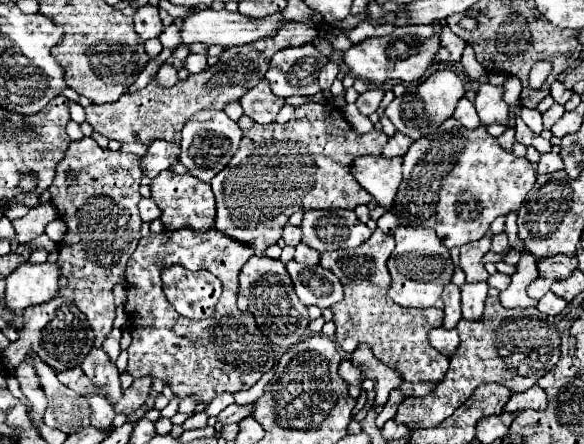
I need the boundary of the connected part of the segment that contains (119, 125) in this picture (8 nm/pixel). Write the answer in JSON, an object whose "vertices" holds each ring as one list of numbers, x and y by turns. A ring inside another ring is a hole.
{"vertices":[[286,21,274,37,266,37,266,41,254,41,250,45,230,47,224,49,220,55,220,61,206,67,200,73,192,73,186,81,178,81,174,87,164,89,156,81,148,83,144,89,136,93,124,93,116,103,110,105,88,105,86,121,92,125,94,131,102,133,108,139,116,139,118,143,138,141,148,145,154,139,164,139,170,143,180,143,180,131,186,121,202,111,202,109,224,109,232,101,240,101,242,95,246,95,254,85,258,85,264,79,264,73,268,71,270,57,284,49,294,45,306,45,314,37,318,37,318,31,312,25,298,23,298,21]]}

